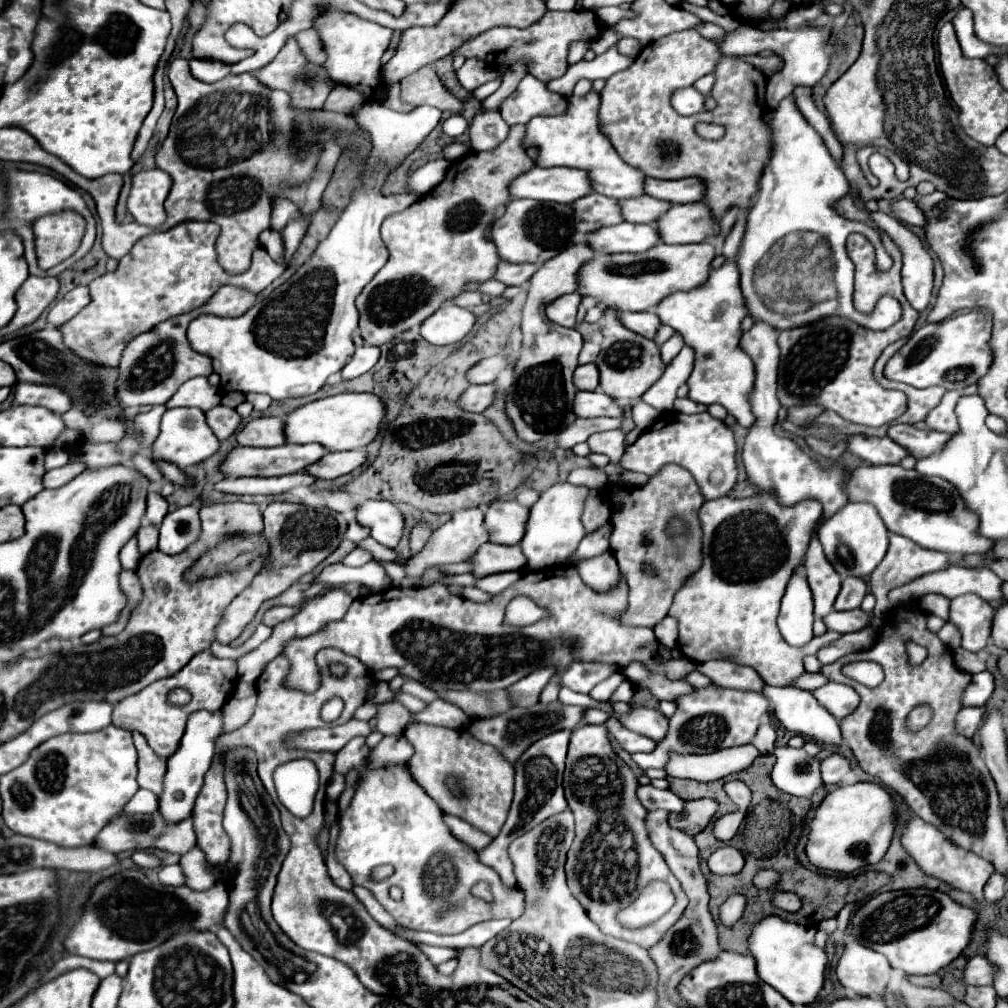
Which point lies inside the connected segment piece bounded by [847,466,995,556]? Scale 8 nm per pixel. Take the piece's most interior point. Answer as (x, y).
(928, 509)

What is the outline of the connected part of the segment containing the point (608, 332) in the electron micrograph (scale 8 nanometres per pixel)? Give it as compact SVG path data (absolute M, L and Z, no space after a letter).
M607 310L603 318L603 342L601 352L595 360L599 368L599 392L615 398L615 400L639 400L665 372L665 364L659 356L659 346L653 340L637 336L627 328L621 328L615 314Z

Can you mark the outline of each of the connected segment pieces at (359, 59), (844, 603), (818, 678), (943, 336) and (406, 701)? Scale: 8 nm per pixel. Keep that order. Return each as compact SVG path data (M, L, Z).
M343 10L319 12L313 22L313 28L321 38L323 52L327 54L327 60L323 62L323 66L337 84L343 84L347 88L361 92L361 96L367 102L379 102L387 96L387 86L381 74L381 56L385 54L391 42L393 30Z
M845 578L841 592L835 600L835 610L853 610L859 608L863 596L867 592L867 584L861 578Z
M803 672L799 678L795 678L795 680L791 682L793 688L803 688L803 690L813 690L813 688L819 688L819 686L823 686L823 684L827 684L827 680L825 680L825 676L821 676L819 672L817 672L817 674Z
M969 310L937 324L925 324L909 336L907 344L901 350L891 356L883 370L883 376L915 388L943 386L945 390L963 392L963 388L975 384L989 370L989 364L993 360L987 346L989 332L991 314L987 310Z
M400 694L395 701L403 704L411 713L419 713L426 708L426 703L422 700L410 695L410 694Z

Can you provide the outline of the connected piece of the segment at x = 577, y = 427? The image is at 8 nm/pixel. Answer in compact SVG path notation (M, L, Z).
M577 418L573 424L569 424L565 430L557 434L557 444L569 450L579 442L587 442L591 434L619 428L619 424L621 424L619 418Z

